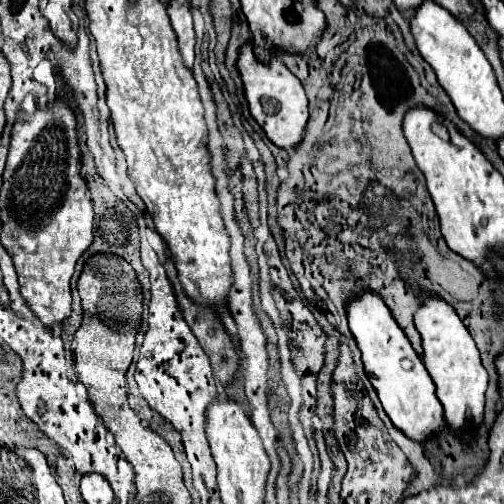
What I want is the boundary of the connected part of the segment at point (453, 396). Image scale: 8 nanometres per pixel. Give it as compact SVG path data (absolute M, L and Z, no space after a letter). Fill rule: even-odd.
M423 296L423 304L415 310L413 322L423 340L423 362L437 388L437 398L443 404L445 420L451 424L451 428L481 424L485 410L487 372L481 366L479 350L469 330L459 320L457 312L445 300L439 300L439 296Z

